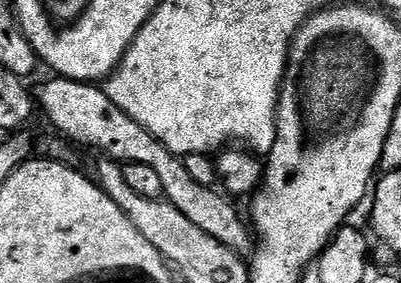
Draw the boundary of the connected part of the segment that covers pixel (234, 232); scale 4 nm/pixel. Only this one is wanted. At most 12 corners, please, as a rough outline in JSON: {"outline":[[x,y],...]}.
{"outline":[[53,75],[38,108],[73,145],[142,162],[164,199],[238,253],[233,201],[114,106],[103,87]]}

